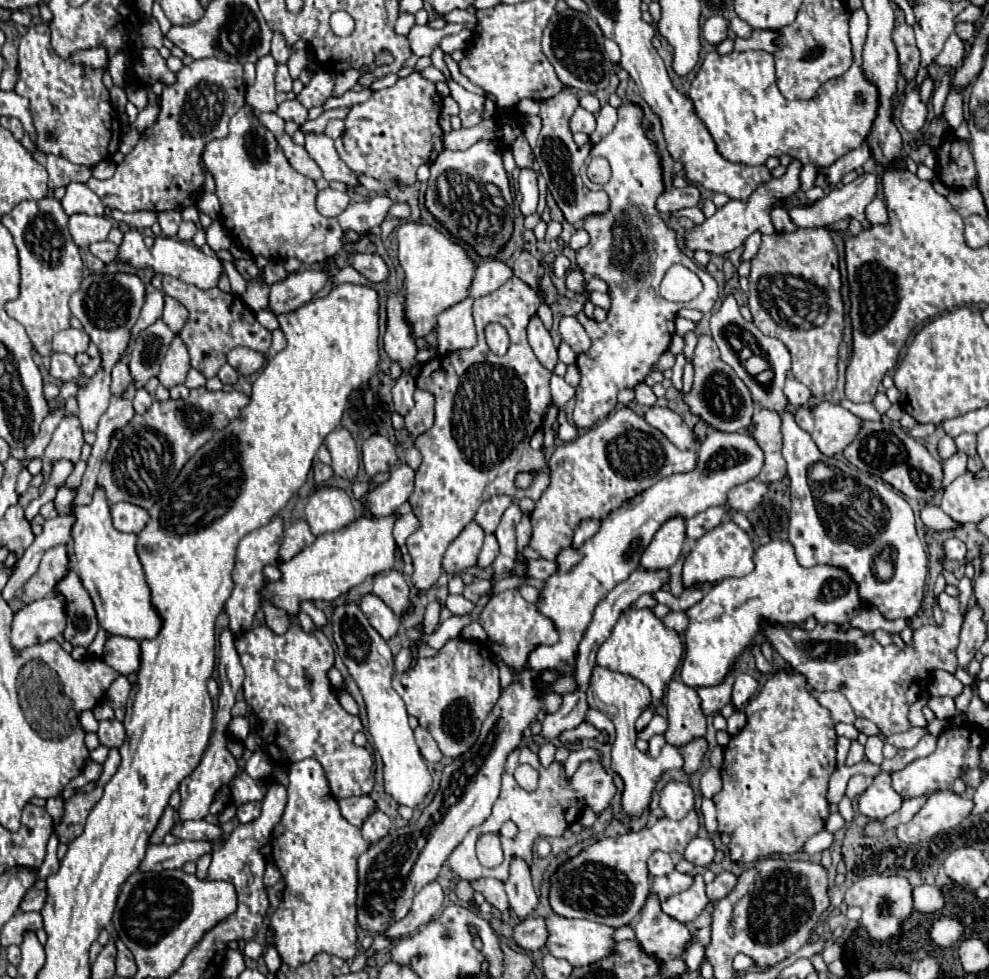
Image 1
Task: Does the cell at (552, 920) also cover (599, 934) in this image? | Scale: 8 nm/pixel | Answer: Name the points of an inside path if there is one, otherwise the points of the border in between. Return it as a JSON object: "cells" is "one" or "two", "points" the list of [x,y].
{"cells":"one","points":[[598,935]]}

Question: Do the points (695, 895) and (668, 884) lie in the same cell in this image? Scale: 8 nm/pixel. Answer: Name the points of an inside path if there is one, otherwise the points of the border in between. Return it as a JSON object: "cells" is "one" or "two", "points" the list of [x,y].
{"cells":"two","points":[[660,902],[665,902],[669,897],[671,897],[671,895],[682,893],[683,891],[685,891],[685,889],[688,889],[693,884],[692,875]]}

